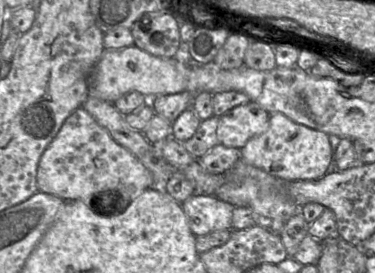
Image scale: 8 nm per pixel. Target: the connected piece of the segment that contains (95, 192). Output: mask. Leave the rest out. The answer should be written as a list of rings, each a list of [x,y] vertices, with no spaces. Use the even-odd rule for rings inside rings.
[[[82,107],[76,109],[64,121],[57,135],[41,155],[36,183],[38,191],[64,201],[82,201],[103,216],[124,210],[143,191],[154,187],[150,171],[133,154],[119,145]],[[100,195],[112,196],[100,200],[101,204],[108,206],[108,210],[100,209],[93,202],[93,198]]]

